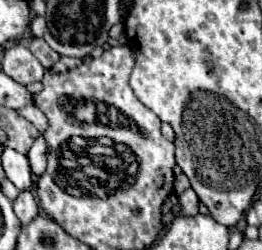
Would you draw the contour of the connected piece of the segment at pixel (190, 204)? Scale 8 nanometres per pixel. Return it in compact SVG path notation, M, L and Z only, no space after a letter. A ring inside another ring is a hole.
M191 188L185 190L185 192L179 196L179 206L181 206L181 214L183 214L183 216L195 216L195 214L199 214L199 210L197 210L197 206L199 206L197 194L195 194Z

